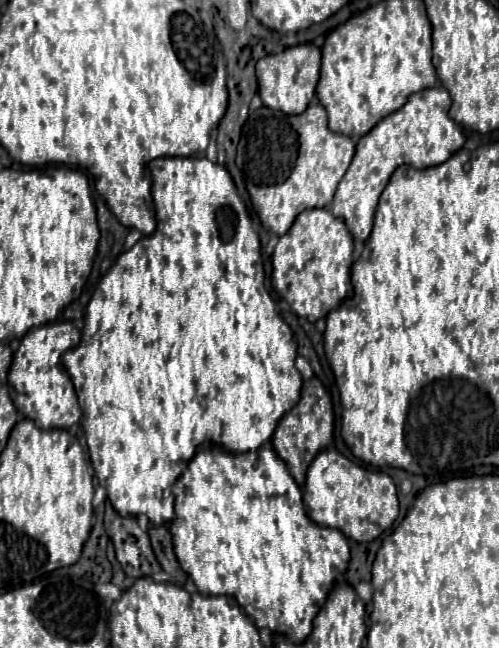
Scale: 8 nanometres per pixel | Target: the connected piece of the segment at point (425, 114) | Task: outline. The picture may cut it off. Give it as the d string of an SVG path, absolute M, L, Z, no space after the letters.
M442 85L428 87L412 93L398 111L384 117L372 131L360 137L354 159L342 177L330 205L334 215L346 219L346 227L350 227L350 233L358 241L366 241L370 237L378 195L394 173L394 167L402 163L410 163L414 167L430 167L434 163L442 163L442 159L450 159L450 155L454 155L454 151L464 145L462 129L448 117L448 109L448 91Z

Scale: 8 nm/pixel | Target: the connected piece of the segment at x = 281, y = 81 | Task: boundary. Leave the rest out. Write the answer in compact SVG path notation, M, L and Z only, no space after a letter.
M312 43L288 47L282 53L266 55L256 63L256 77L258 77L258 95L264 105L270 109L284 111L288 115L298 115L306 111L308 103L314 97L318 71L320 71L320 49Z

